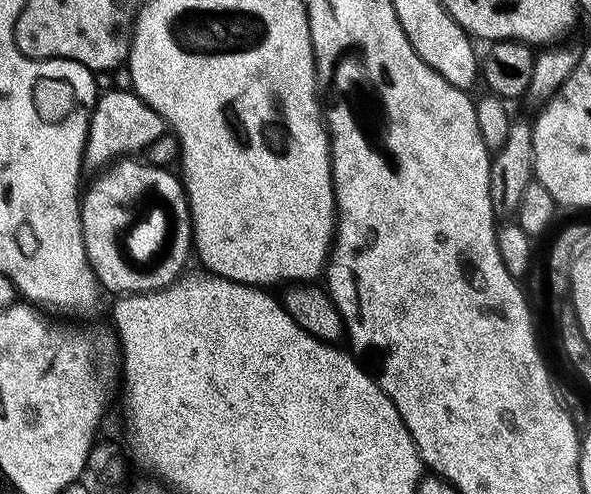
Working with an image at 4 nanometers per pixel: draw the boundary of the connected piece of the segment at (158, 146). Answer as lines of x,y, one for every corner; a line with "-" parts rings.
128,88
125,89
113,89
110,93
102,92
100,96
97,98
97,104
93,106
93,117
89,120
89,134
87,135
87,139
85,140
85,159
84,164
86,166
89,165
105,165
108,163
116,162
118,159
128,158
130,155
137,155
133,153
141,153
144,149
149,149
148,160
157,166
168,166
170,163
169,160
176,158
178,156
179,150
177,148
177,139
173,136
172,132
167,131
167,123
162,119
160,115
157,114
153,108
147,103
143,103
143,99
140,97
138,93
134,93
130,91

